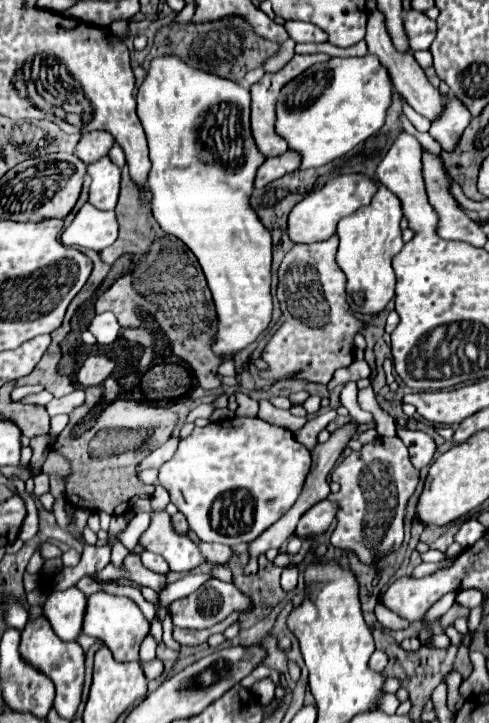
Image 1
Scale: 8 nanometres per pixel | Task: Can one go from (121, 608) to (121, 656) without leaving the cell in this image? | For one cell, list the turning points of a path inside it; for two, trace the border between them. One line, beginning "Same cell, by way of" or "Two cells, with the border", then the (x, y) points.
Same cell, by way of (123, 632)

